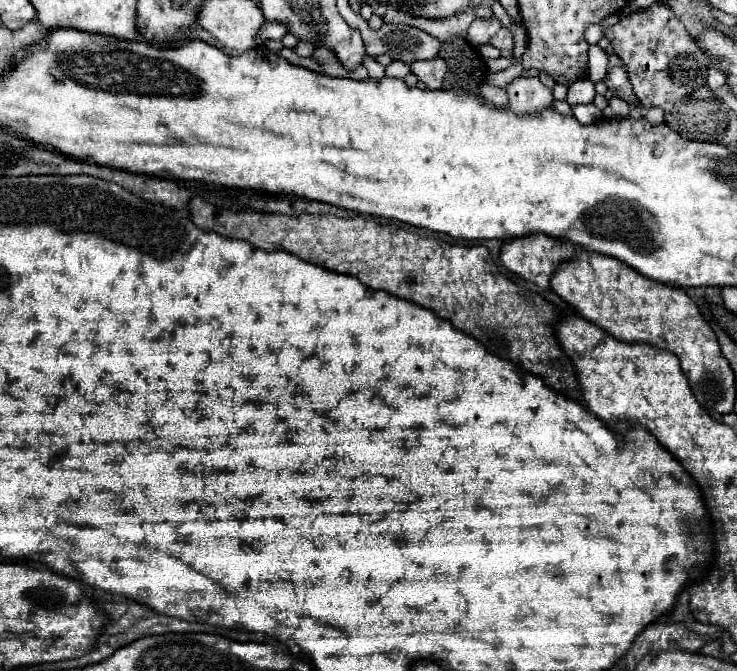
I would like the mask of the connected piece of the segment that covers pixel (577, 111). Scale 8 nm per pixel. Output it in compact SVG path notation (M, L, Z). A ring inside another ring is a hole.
M590 103L590 105L576 105L576 107L572 107L572 115L574 115L580 123L584 123L584 125L602 119L602 111L600 111L596 105L592 105L592 103Z

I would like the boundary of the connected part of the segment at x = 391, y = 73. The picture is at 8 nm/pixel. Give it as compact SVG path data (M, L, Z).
M392 61L388 67L386 67L386 77L398 77L398 79L404 79L406 75L410 73L410 67L402 61Z

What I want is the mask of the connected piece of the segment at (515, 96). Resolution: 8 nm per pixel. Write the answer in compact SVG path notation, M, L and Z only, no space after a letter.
M516 77L510 85L506 85L506 93L510 99L510 109L516 113L542 111L552 107L554 95L552 91L540 83L538 77Z

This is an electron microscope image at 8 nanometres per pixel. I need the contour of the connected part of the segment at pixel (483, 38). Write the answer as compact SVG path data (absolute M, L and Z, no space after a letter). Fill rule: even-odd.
M492 17L492 19L474 19L474 23L472 23L470 29L468 29L470 41L472 41L474 45L488 43L488 39L490 39L492 35L496 35L500 27L502 27L502 25L500 25L500 21L498 21L496 17Z

